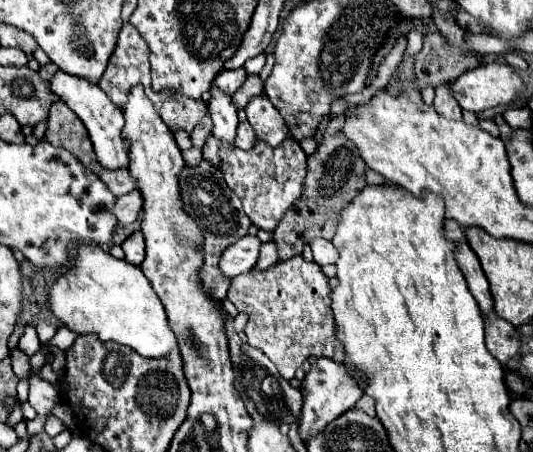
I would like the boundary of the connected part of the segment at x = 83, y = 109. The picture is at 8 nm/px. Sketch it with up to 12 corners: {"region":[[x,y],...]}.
{"region":[[57,71],[51,91],[83,121],[97,159],[127,167],[123,113],[87,79]]}

